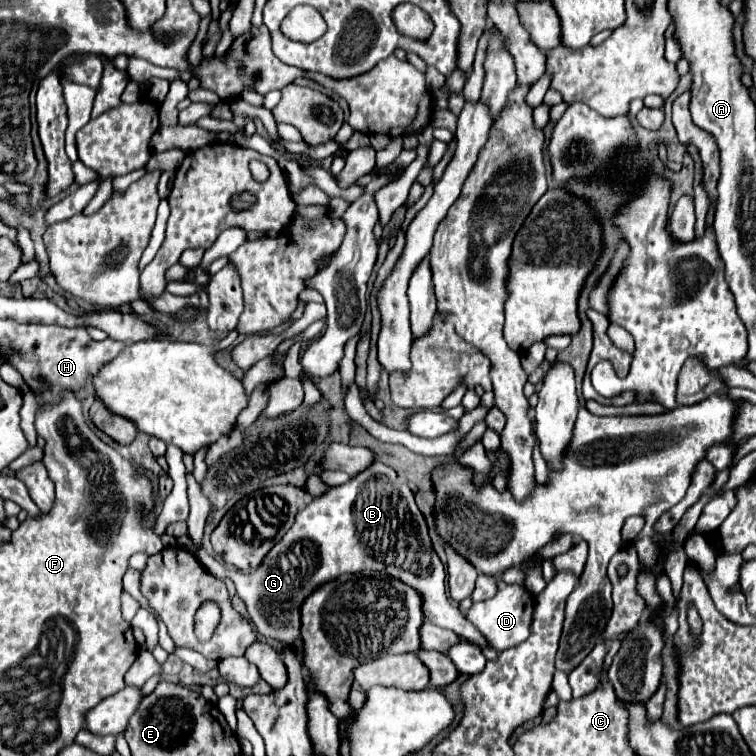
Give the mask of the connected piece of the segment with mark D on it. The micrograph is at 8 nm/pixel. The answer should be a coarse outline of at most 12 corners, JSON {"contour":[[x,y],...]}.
{"contour":[[501,580],[467,618],[503,652],[531,634],[535,598]]}

